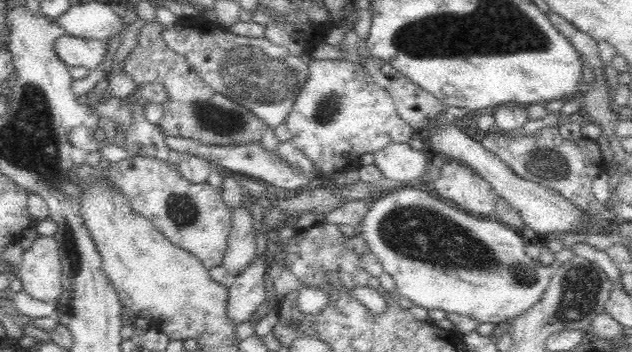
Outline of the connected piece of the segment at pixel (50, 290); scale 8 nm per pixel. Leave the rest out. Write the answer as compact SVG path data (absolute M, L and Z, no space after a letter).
M39 235L30 243L31 247L22 253L22 259L18 267L17 278L21 281L22 290L31 298L40 300L42 304L52 303L60 297L62 288L62 264L60 261L58 242L54 236Z

